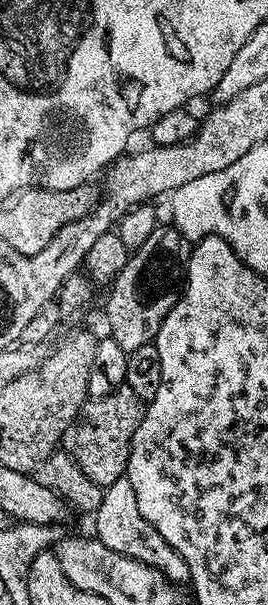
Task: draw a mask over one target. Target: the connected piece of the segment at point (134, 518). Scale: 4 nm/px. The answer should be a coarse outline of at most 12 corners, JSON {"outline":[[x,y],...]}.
{"outline":[[125,478],[103,488],[94,535],[105,546],[190,581],[185,558],[141,518]]}

